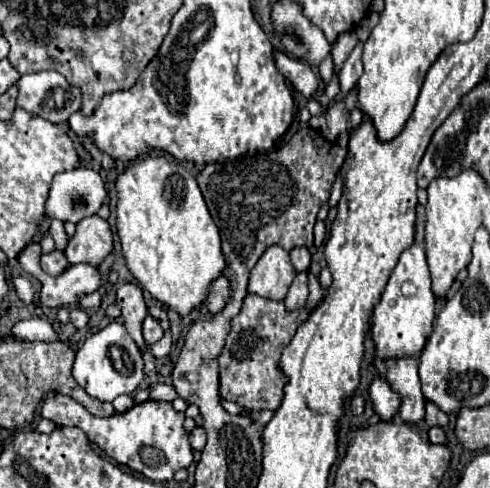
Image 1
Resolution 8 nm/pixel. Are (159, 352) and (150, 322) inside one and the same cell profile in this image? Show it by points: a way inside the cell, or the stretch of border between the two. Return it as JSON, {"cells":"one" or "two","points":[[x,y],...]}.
{"cells":"two","points":[[151,348],[152,345],[154,345],[155,343],[160,341],[162,337],[164,337],[164,330],[160,326],[159,320]]}

